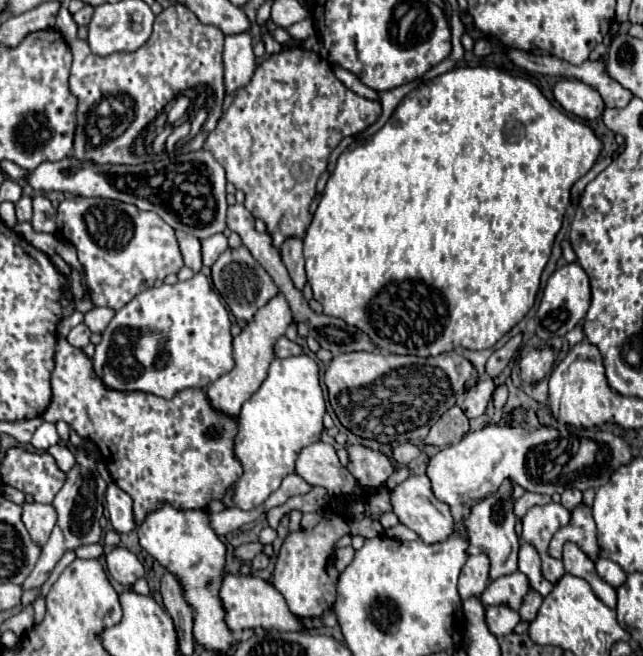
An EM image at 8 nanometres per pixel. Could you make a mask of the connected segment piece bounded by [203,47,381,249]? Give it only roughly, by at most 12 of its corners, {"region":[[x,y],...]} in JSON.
{"region":[[321,55],[261,61],[203,149],[273,245],[305,237],[381,103]]}

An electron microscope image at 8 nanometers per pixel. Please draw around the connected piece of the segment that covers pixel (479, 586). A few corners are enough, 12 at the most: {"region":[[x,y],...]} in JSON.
{"region":[[469,555],[459,595],[481,595],[489,583],[487,555]]}

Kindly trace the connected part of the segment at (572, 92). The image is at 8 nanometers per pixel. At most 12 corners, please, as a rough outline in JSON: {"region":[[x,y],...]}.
{"region":[[563,79],[557,103],[579,119],[599,119],[603,101],[595,89]]}

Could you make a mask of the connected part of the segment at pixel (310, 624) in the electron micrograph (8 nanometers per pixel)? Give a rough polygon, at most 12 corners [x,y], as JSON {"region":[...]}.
{"region":[[225,575],[221,601],[241,629],[321,629],[265,579]]}

